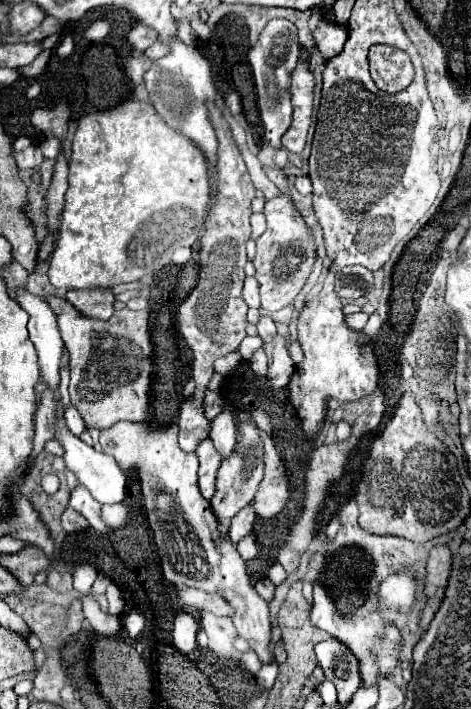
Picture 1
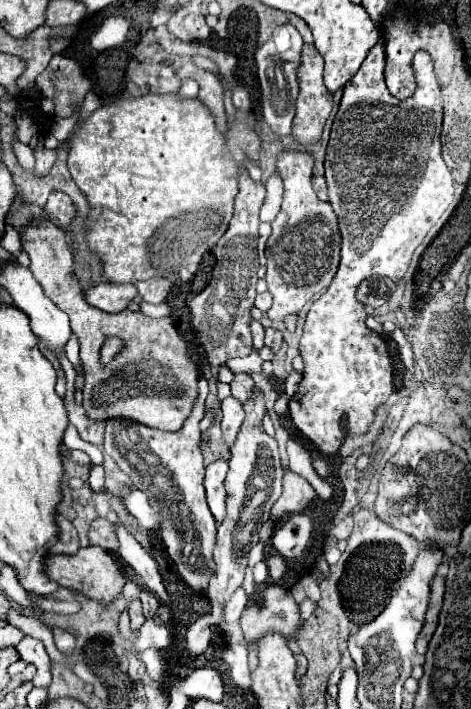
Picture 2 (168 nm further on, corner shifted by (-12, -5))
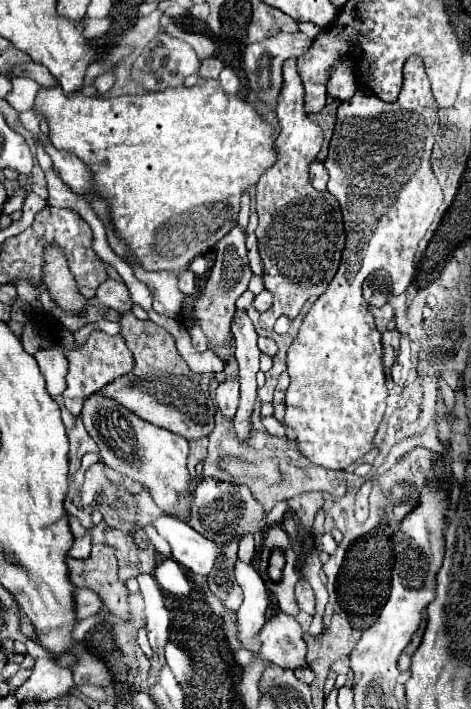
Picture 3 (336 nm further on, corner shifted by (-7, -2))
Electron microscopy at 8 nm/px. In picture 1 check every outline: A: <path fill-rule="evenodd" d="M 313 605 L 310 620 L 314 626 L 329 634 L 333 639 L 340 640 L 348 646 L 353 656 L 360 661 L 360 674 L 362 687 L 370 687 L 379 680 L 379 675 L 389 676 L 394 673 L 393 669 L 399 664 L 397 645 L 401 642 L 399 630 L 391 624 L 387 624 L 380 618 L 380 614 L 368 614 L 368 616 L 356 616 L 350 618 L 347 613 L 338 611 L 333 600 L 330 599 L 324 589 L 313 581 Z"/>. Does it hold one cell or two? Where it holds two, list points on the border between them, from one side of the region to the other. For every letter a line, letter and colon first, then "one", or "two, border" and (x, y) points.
A: one

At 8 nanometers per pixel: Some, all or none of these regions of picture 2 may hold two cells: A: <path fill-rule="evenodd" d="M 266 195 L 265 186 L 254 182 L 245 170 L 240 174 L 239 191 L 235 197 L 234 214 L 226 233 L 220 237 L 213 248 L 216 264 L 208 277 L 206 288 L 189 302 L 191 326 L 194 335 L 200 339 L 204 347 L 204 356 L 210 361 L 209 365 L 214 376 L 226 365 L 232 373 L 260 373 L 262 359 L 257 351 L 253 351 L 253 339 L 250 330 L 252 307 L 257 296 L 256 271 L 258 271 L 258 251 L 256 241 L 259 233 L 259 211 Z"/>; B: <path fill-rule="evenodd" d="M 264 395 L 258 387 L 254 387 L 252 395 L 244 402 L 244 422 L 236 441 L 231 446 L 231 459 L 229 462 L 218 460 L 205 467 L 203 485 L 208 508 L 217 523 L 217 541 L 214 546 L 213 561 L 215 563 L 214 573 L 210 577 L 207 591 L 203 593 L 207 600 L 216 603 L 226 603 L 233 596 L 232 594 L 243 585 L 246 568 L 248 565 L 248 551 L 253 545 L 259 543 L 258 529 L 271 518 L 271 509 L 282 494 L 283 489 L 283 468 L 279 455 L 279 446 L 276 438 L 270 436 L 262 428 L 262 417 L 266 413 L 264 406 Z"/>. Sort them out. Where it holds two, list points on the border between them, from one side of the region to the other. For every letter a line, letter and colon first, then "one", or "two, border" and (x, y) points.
A: two, border (252, 349), (245, 356), (232, 357), (225, 364)
B: two, border (229, 462), (223, 481), (226, 491), (226, 513), (218, 525)

